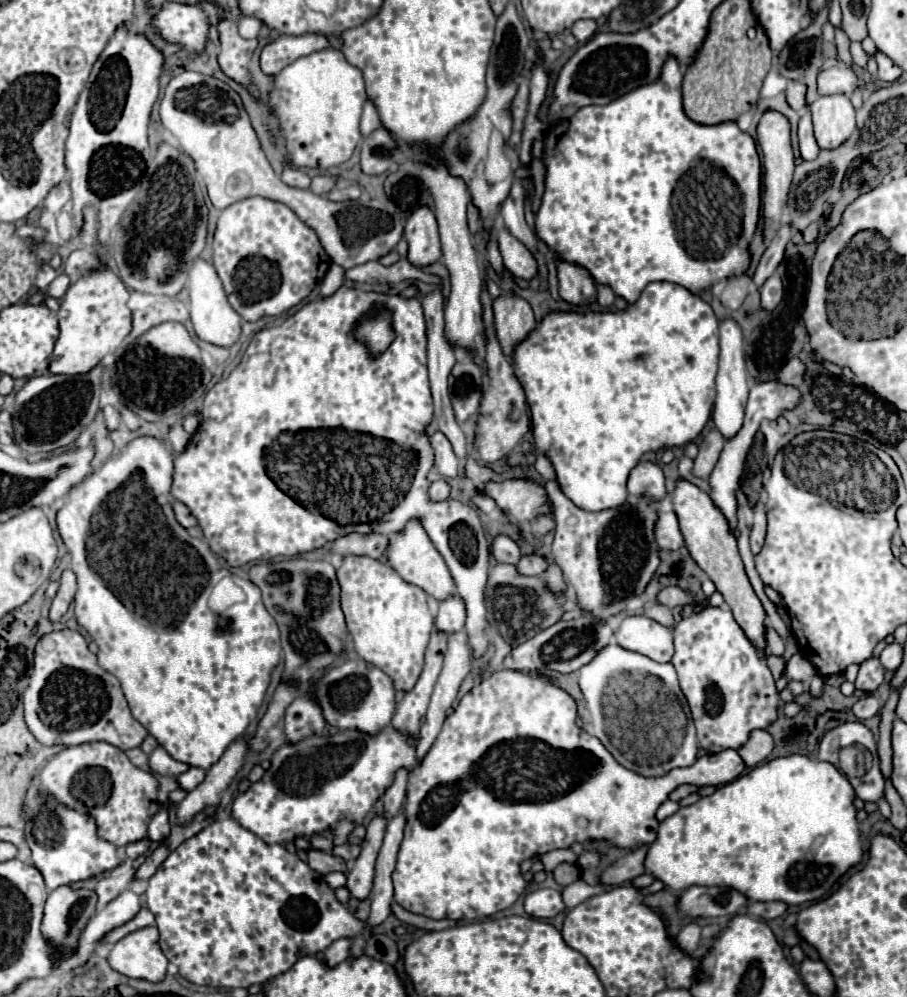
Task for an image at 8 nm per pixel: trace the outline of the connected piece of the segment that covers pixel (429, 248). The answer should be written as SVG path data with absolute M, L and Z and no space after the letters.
M417 208L405 226L403 234L409 242L409 252L407 260L415 268L425 268L433 262L437 262L443 256L441 242L439 242L439 232L437 232L437 220L429 208Z

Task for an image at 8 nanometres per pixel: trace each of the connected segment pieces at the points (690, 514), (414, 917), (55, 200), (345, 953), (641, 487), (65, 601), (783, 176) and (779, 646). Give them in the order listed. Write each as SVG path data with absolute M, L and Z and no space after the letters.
M679 480L677 488L673 492L673 504L675 512L679 518L679 526L685 538L685 546L691 552L691 558L699 564L699 568L713 580L717 586L717 592L723 594L725 602L729 604L735 620L741 624L745 634L763 650L765 648L765 610L759 602L759 598L753 592L753 586L745 574L739 550L737 550L737 540L733 536L731 526L727 526L727 518L723 518L723 512L711 502L711 496L697 488L695 484L687 480Z
M393 902L391 910L393 910L393 914L395 914L399 920L409 922L409 924L421 928L421 930L427 930L427 932L429 932L429 930L445 930L445 928L453 928L453 926L457 924L455 920L431 920L431 918L425 918L425 916L419 916L419 914L411 914L411 912L403 910L397 902Z
M63 180L59 186L55 186L55 188L47 194L47 198L45 198L45 202L43 202L43 208L49 210L49 212L57 212L57 210L61 210L69 200L71 200L71 188L69 188L69 182Z
M339 938L339 940L335 940L327 950L325 950L325 962L329 964L329 966L335 966L335 964L339 964L339 962L343 962L345 958L349 958L349 954L351 954L351 938Z
M639 462L627 480L627 490L633 496L651 496L661 500L665 496L665 478L657 464L653 462Z
M65 570L63 576L61 576L61 588L59 588L57 596L53 598L53 604L51 604L51 610L49 610L49 620L51 622L57 622L67 612L73 596L75 596L75 590L77 590L75 574L71 570Z
M765 112L759 126L757 126L757 136L759 136L759 144L763 150L763 166L765 166L765 196L763 196L763 214L765 218L771 220L779 220L781 218L781 210L783 204L787 200L787 192L791 186L791 176L795 170L795 162L793 162L793 152L791 152L791 142L789 142L789 122L783 114L779 112Z
M765 622L765 626L767 626L767 648L769 648L769 652L781 656L781 654L785 652L785 644L783 644L783 640L777 636L777 632L771 628L769 622Z

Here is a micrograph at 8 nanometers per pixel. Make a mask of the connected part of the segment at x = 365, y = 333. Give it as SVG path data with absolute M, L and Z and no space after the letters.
M375 304L353 326L353 338L363 342L369 348L371 356L383 354L383 350L387 350L387 346L391 346L391 342L395 340L391 310L387 310L383 304Z

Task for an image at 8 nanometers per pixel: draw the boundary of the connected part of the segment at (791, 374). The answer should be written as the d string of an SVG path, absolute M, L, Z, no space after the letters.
M791 358L779 372L779 380L783 384L791 384L791 386L801 386L803 384L803 362L799 362L799 358Z

